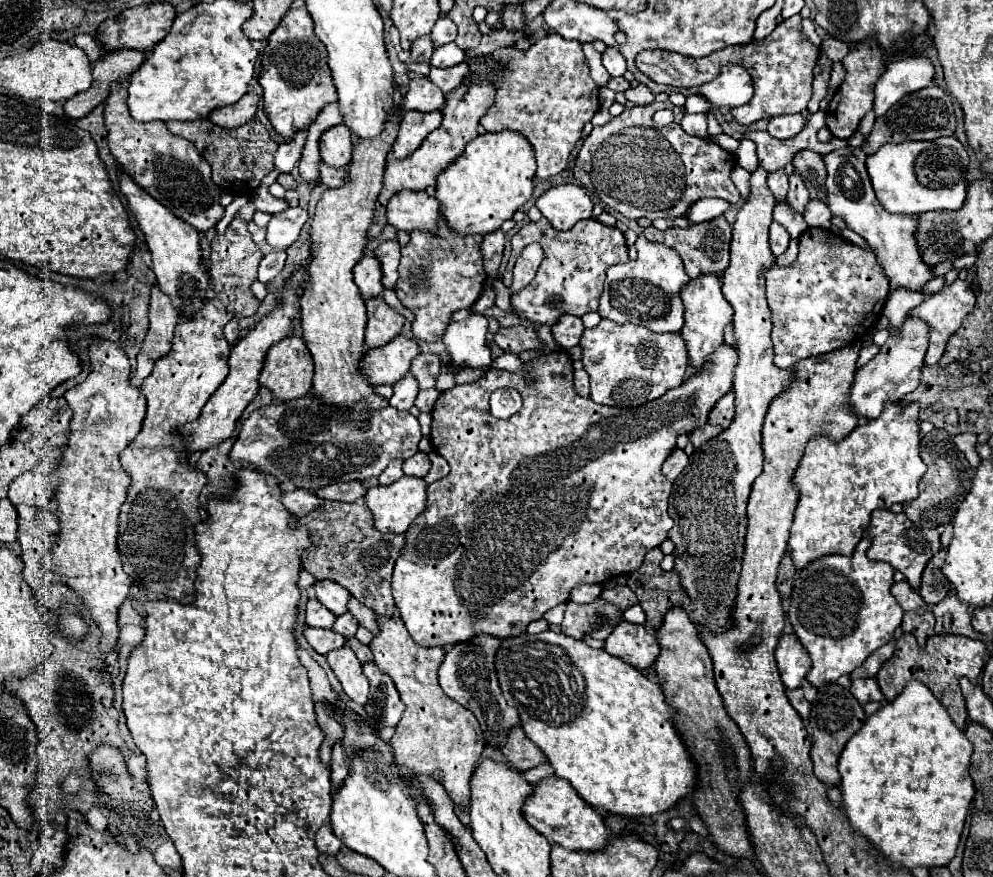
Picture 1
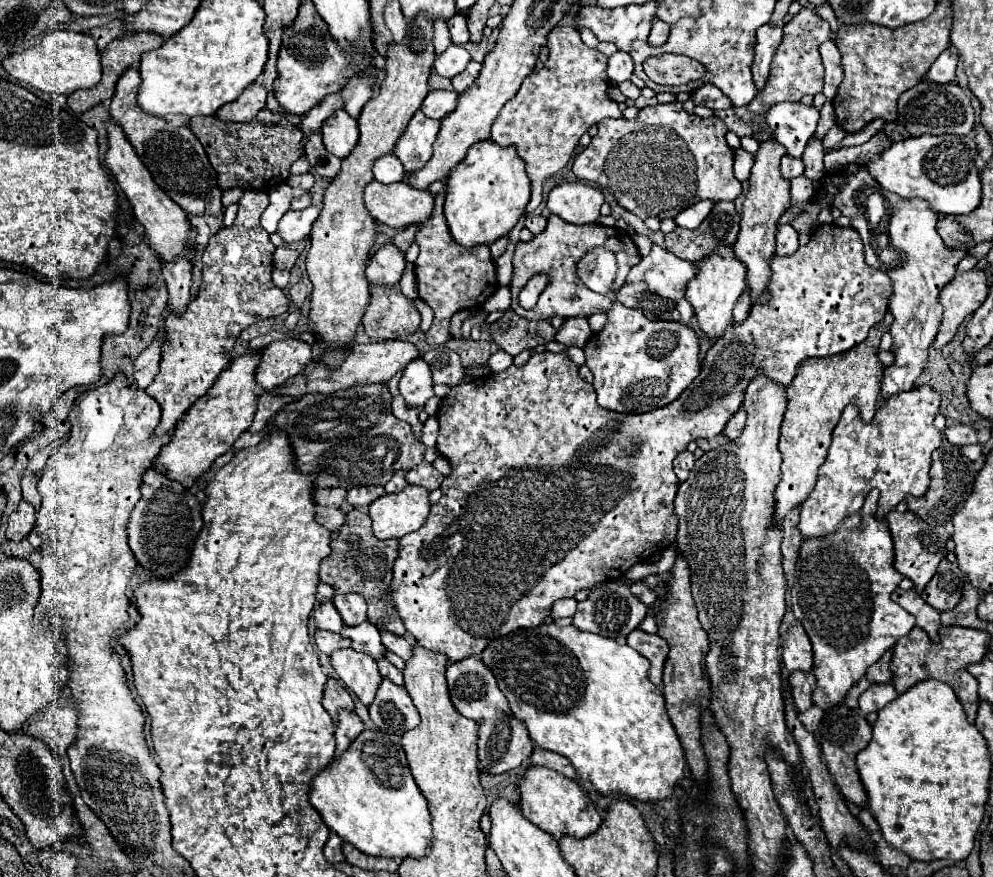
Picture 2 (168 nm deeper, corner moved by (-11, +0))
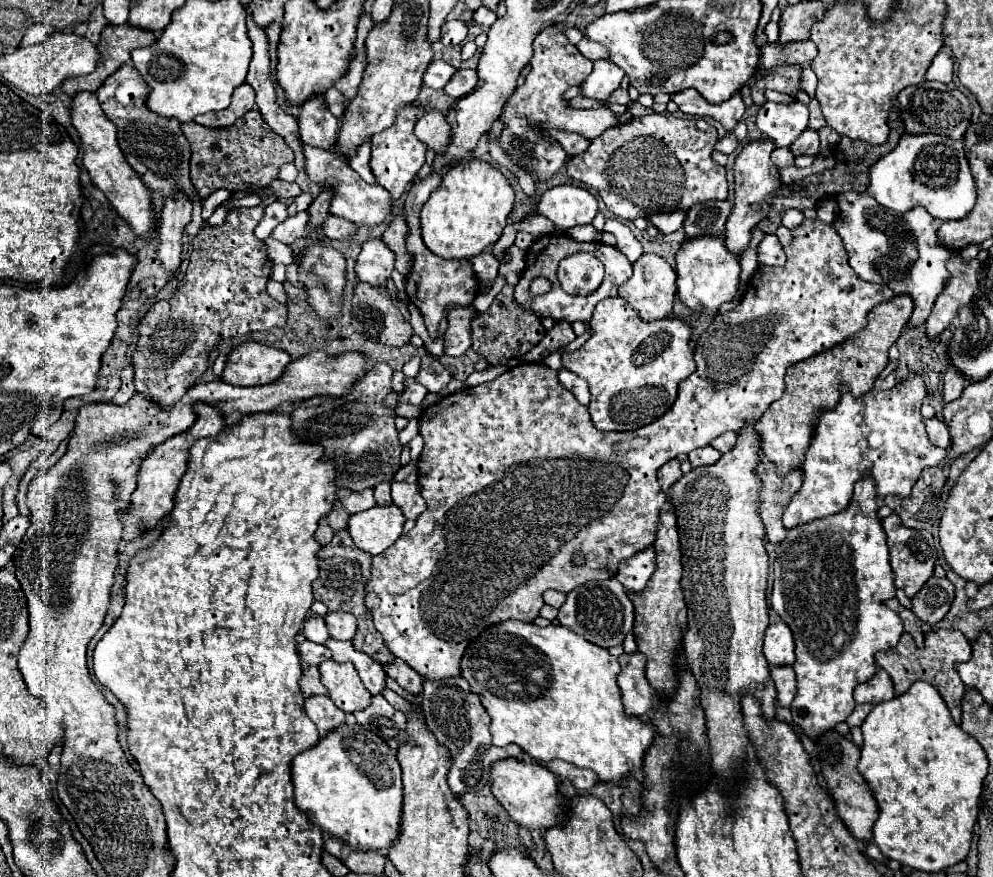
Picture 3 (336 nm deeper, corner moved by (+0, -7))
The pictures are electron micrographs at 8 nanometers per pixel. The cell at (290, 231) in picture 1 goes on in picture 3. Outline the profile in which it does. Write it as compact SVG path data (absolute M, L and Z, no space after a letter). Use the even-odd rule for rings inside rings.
M298 212L298 214L286 218L282 224L278 224L276 230L272 232L272 238L284 240L286 244L294 244L300 238L308 238L312 232L308 228L308 220L310 220L308 212Z

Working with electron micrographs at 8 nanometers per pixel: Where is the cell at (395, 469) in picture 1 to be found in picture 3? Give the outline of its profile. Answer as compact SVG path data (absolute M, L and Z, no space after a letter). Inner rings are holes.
M382 482L374 488L374 494L376 494L376 502L380 506L390 506L392 504L392 498L390 498L390 482Z

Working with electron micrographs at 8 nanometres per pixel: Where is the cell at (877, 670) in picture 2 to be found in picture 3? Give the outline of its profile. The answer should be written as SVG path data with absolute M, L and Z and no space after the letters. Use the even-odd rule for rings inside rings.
M878 668L878 672L874 674L872 680L868 680L866 684L860 684L854 690L854 700L858 704L864 704L864 702L878 704L878 702L886 702L892 698L894 698L894 686L892 686L888 672L882 668Z

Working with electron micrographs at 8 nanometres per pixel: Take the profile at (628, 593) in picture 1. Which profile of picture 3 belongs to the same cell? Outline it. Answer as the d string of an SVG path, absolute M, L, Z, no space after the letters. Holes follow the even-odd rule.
M648 546L646 550L634 554L632 558L622 560L622 564L618 566L618 572L616 572L614 578L626 590L640 592L646 586L646 582L650 580L654 568L656 568L656 554L654 554L654 548Z

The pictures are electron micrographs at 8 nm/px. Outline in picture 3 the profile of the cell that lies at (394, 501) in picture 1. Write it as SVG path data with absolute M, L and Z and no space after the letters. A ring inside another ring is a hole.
M394 504L386 508L374 506L354 514L348 520L346 530L350 532L356 548L376 556L400 538L404 522L406 518L398 512L398 508L394 508Z

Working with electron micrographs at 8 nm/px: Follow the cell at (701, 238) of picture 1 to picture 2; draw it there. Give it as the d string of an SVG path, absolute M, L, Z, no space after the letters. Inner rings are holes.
M717 201L713 213L697 227L697 229L683 229L677 227L675 231L665 235L665 247L693 265L707 259L709 253L715 253L721 245L731 247L735 245L739 235L739 213L731 201Z

